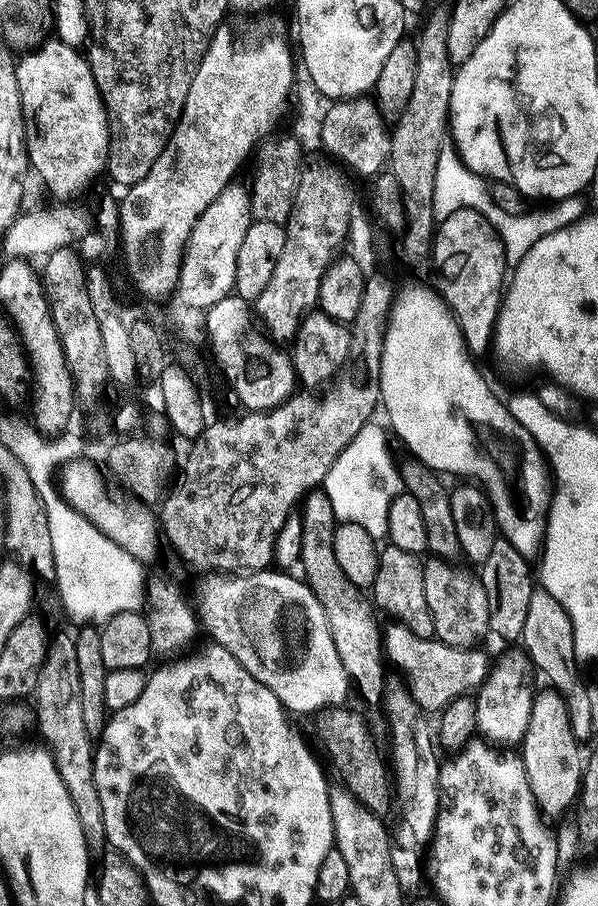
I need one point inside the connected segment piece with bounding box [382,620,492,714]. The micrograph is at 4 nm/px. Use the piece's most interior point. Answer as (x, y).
(436, 673)

